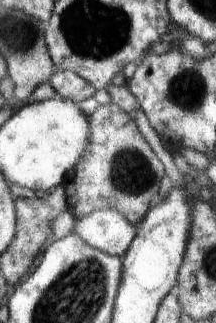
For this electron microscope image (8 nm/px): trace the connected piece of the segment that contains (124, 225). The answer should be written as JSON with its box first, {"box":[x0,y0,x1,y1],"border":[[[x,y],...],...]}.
{"box":[72,209,137,259],"border":[[[101,209],[76,219],[72,233],[90,247],[123,259],[137,228],[131,226],[116,210]]]}

